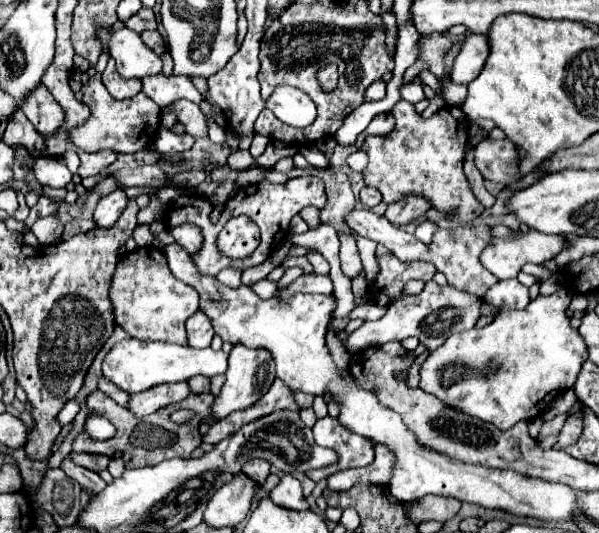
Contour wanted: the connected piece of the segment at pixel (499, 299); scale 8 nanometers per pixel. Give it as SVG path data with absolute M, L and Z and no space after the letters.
M499 280L483 300L499 308L525 308L529 304L529 292L519 280Z

